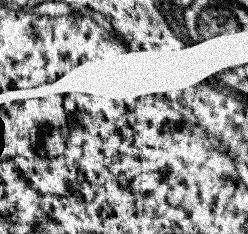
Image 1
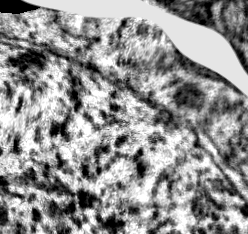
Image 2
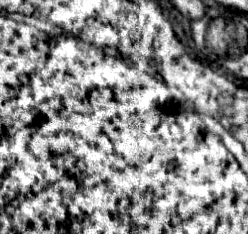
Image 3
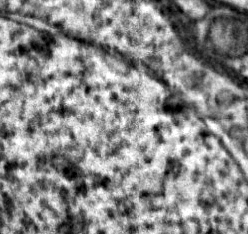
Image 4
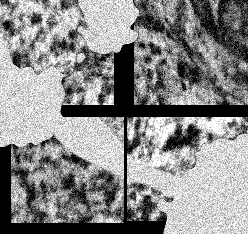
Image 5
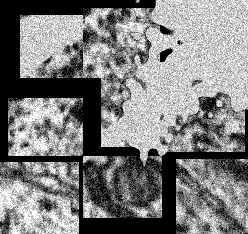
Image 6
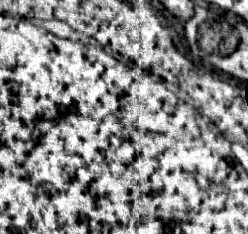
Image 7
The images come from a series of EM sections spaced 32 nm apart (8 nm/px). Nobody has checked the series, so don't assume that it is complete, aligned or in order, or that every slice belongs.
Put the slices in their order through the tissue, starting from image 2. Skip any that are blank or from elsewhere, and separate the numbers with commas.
2, 4, 3, 5, 1, 7, 6

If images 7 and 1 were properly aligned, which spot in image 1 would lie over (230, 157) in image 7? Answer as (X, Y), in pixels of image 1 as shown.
(235, 177)

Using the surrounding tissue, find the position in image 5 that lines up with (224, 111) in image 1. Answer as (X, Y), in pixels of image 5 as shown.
(236, 73)

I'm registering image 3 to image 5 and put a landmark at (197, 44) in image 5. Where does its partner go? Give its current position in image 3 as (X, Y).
(176, 73)

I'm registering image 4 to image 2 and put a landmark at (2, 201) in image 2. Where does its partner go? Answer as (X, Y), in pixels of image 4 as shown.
(10, 189)

